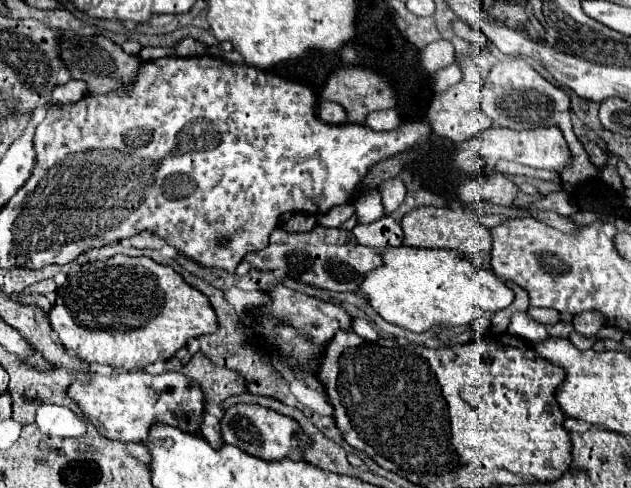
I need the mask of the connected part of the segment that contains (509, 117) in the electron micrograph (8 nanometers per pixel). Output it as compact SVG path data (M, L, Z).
M509 58L497 62L489 78L485 80L483 86L483 100L481 100L481 110L493 120L493 126L507 126L513 130L527 130L527 128L543 128L543 126L557 126L561 128L571 152L573 152L573 162L569 168L561 172L561 188L571 190L583 180L597 178L597 168L591 164L589 154L577 140L571 118L569 118L569 94L557 86L553 86L549 80L545 80L533 66L529 66L523 58Z

